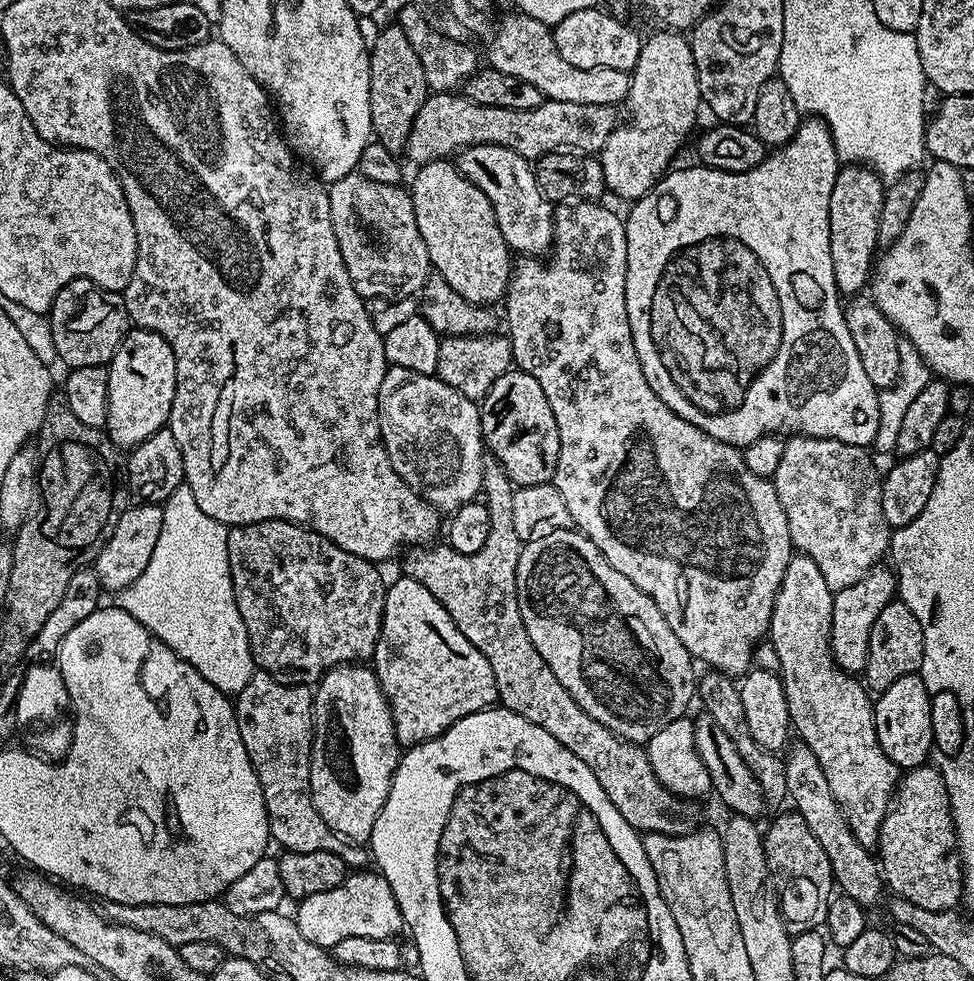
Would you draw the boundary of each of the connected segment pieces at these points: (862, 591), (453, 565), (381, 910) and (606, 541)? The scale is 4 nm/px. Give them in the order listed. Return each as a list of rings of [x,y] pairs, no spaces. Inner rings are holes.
[[[875,566],[852,586],[842,589],[832,597],[832,617],[830,618],[830,650],[832,657],[843,672],[863,673],[868,653],[868,635],[874,626],[874,618],[882,614],[885,606],[897,595],[896,577],[891,567]]]
[[[490,454],[485,455],[482,466],[484,475],[483,499],[488,506],[490,514],[490,535],[486,538],[486,546],[477,550],[475,554],[458,554],[458,550],[448,547],[447,543],[440,542],[435,546],[412,546],[403,553],[403,575],[409,576],[414,582],[426,586],[434,598],[450,614],[454,626],[466,634],[466,638],[475,646],[490,662],[490,670],[494,670],[496,679],[496,695],[503,707],[510,709],[514,714],[526,718],[526,722],[534,722],[534,726],[542,726],[546,734],[558,738],[570,754],[582,758],[586,766],[598,778],[602,790],[606,790],[606,798],[618,806],[618,814],[630,822],[630,826],[641,834],[657,832],[667,836],[685,836],[697,831],[701,827],[700,812],[695,803],[689,802],[683,796],[676,796],[658,778],[654,778],[654,770],[650,766],[650,758],[647,751],[639,744],[631,744],[629,740],[623,740],[621,736],[615,736],[602,722],[594,722],[570,694],[566,694],[566,686],[554,678],[554,670],[546,666],[542,654],[534,650],[534,642],[530,642],[530,634],[526,634],[526,626],[522,622],[522,614],[518,610],[518,594],[516,593],[516,571],[518,570],[518,558],[525,543],[520,540],[514,528],[514,497],[516,488],[511,478],[504,473],[502,466]]]
[[[356,870],[345,876],[344,880],[334,890],[326,890],[322,894],[310,894],[295,905],[294,919],[298,930],[302,930],[302,938],[314,942],[319,948],[331,950],[342,938],[386,938],[387,940],[399,937],[399,932],[405,931],[404,916],[400,912],[398,902],[394,898],[394,890],[381,876],[379,871]]]
[[[569,200],[555,205],[552,221],[552,247],[550,255],[543,260],[534,256],[520,256],[512,265],[512,277],[508,279],[508,290],[504,293],[502,307],[508,315],[506,335],[512,342],[512,358],[519,371],[530,374],[530,378],[538,381],[538,386],[546,393],[546,402],[550,402],[550,410],[554,410],[554,422],[558,422],[558,466],[554,470],[550,483],[557,488],[562,501],[573,518],[574,525],[588,537],[594,546],[618,570],[618,574],[626,574],[638,590],[645,592],[662,610],[662,618],[678,634],[678,642],[686,646],[686,650],[697,661],[700,660],[709,669],[725,672],[726,675],[739,678],[753,667],[752,649],[765,639],[768,626],[772,622],[772,606],[776,592],[786,572],[786,566],[792,561],[794,547],[787,525],[786,512],[775,494],[773,481],[759,477],[747,469],[741,449],[726,442],[718,442],[718,438],[710,438],[698,426],[686,422],[686,418],[678,418],[654,390],[650,390],[650,382],[646,382],[646,374],[642,374],[642,366],[638,362],[638,350],[634,350],[634,338],[630,330],[630,322],[626,314],[626,230],[625,221],[616,212],[611,212],[604,202],[594,200]]]

